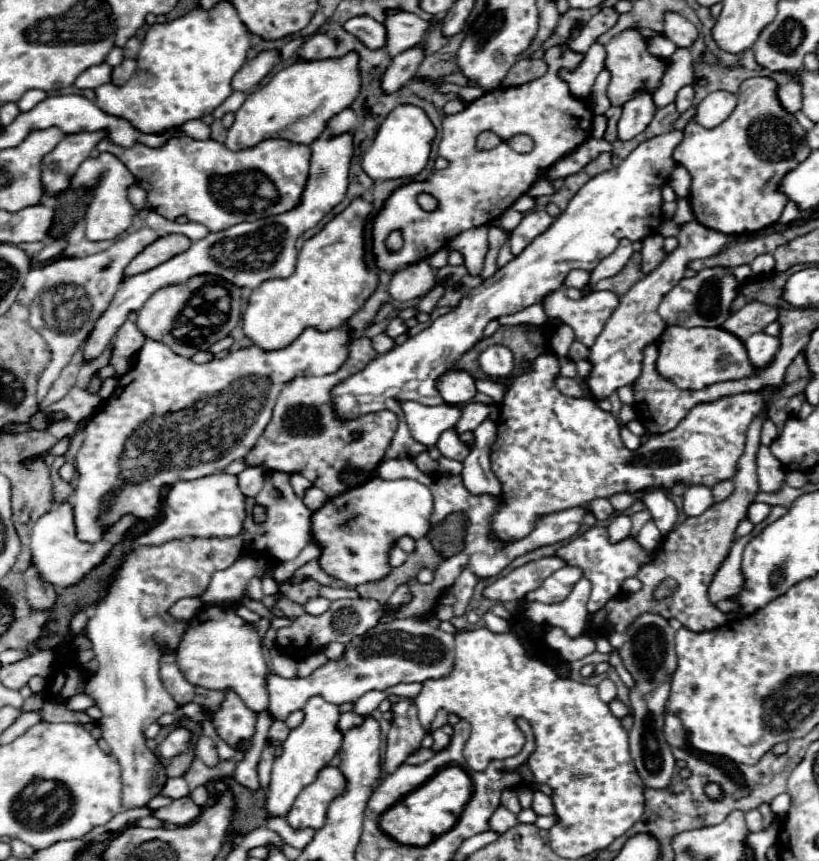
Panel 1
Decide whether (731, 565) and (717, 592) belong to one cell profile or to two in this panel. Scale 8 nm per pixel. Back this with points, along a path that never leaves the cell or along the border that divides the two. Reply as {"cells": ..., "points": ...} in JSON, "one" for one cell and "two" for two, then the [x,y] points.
{"cells":"one","points":[[719,579]]}

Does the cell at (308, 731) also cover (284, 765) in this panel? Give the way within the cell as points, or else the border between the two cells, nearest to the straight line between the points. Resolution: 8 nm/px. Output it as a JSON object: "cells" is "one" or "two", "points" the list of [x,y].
{"cells":"one","points":[[294,748]]}

